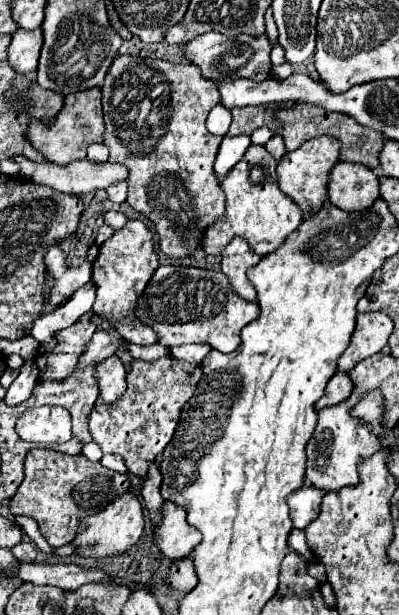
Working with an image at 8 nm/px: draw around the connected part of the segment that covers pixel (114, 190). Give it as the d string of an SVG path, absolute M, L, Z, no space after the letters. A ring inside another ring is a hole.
M119 183L119 185L111 185L107 187L107 199L113 203L123 203L127 197L127 183Z

